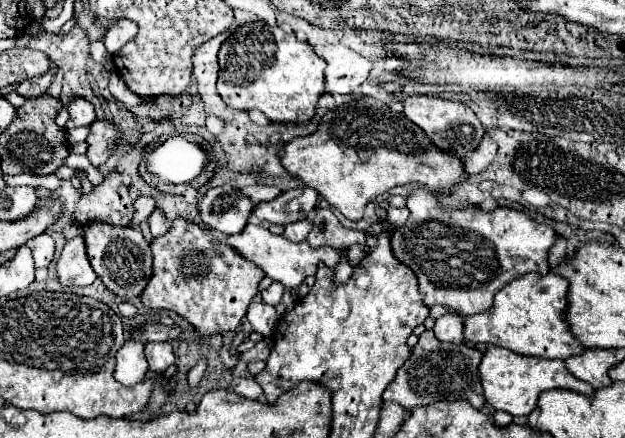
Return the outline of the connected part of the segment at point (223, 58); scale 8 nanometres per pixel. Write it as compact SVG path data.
M262 21L240 25L234 33L230 33L226 43L220 45L218 65L220 65L220 71L218 71L216 89L222 97L222 101L232 109L244 109L244 111L258 109L270 121L278 121L278 123L286 123L286 121L306 123L306 121L310 121L314 115L316 103L318 103L320 95L324 93L326 61L322 57L318 57L306 41L298 41L294 33L288 33L278 25L270 27Z

